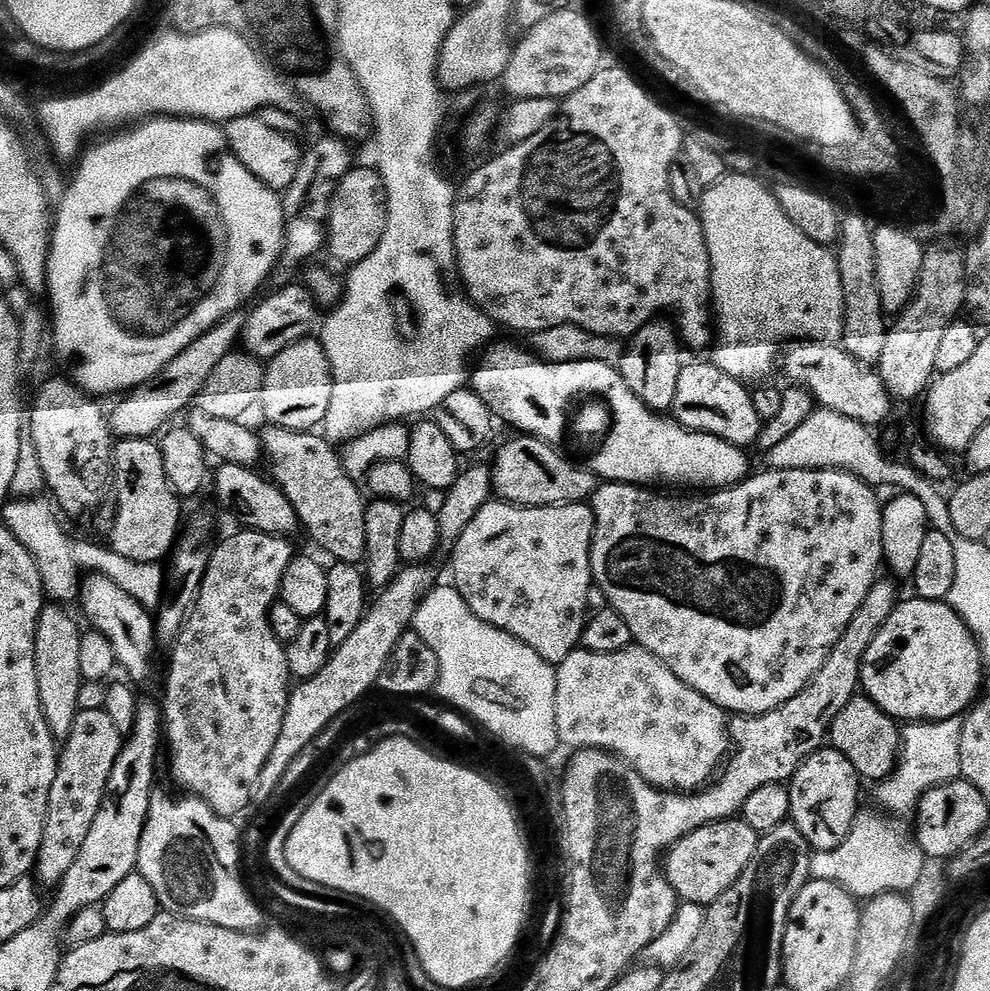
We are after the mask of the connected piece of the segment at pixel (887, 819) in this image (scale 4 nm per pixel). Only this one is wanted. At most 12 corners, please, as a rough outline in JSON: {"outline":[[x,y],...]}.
{"outline":[[864,806],[811,879],[860,902],[911,893],[924,852],[903,823]]}

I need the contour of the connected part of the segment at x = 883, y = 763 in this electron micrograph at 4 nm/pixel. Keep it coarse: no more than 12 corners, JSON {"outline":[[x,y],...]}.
{"outline":[[863,694],[834,718],[831,747],[861,781],[885,780],[901,725]]}

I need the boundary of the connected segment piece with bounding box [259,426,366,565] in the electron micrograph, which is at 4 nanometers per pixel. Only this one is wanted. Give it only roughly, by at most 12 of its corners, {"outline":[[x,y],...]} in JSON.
{"outline":[[265,427],[267,471],[333,561],[366,554],[366,499],[315,431]]}

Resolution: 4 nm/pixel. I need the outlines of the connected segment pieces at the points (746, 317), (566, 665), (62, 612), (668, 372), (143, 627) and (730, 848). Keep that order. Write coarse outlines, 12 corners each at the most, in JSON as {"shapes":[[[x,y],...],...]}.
{"shapes":[[[755,176],[703,189],[711,363],[843,334],[837,257]],[[639,646],[570,653],[556,733],[696,794],[724,709]],[[45,603],[34,642],[46,726],[67,740],[85,682],[81,621]],[[652,320],[618,365],[654,414],[671,413],[686,363],[677,329]],[[97,572],[78,607],[133,685],[152,676],[153,613]],[[743,818],[686,834],[662,860],[683,903],[710,906],[742,878],[761,833]]]}

